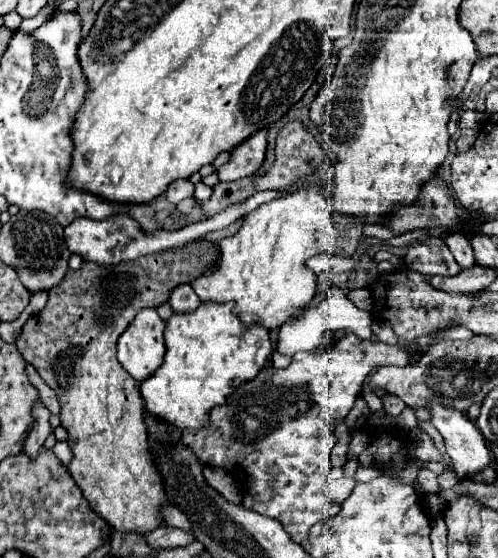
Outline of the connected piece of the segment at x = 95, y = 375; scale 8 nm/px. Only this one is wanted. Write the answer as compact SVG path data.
M199 239L199 241L193 241L193 243L187 243L183 247L173 247L169 251L161 251L161 253L153 253L153 255L145 255L141 259L135 259L135 261L123 261L115 267L101 267L97 263L83 263L83 267L79 271L69 271L65 275L65 279L61 281L59 287L53 287L53 291L49 293L49 301L47 305L43 307L43 311L39 311L37 315L33 315L21 329L21 335L17 337L17 349L21 351L23 359L33 365L37 369L37 373L41 375L41 379L57 393L59 397L59 403L61 403L61 425L69 431L69 447L73 449L73 461L69 465L69 473L71 477L75 479L75 483L81 487L81 493L85 495L85 499L89 499L93 511L97 511L115 531L121 531L121 533L147 533L147 531L153 531L157 527L163 525L163 515L161 515L161 509L165 505L169 505L169 497L165 495L165 489L163 489L163 483L161 483L161 475L157 475L157 469L153 467L153 457L151 457L151 451L149 451L149 443L147 443L147 427L145 427L145 421L143 421L143 415L145 415L145 407L143 407L143 399L141 399L141 393L139 393L139 383L123 369L123 365L117 361L117 339L119 335L129 327L131 319L137 315L139 309L145 309L145 307L159 307L163 305L171 291L181 285L181 283L191 283L193 279L199 279L201 275L209 275L209 271L215 271L217 269L217 257L219 257L219 249L215 247L213 241L209 239Z

